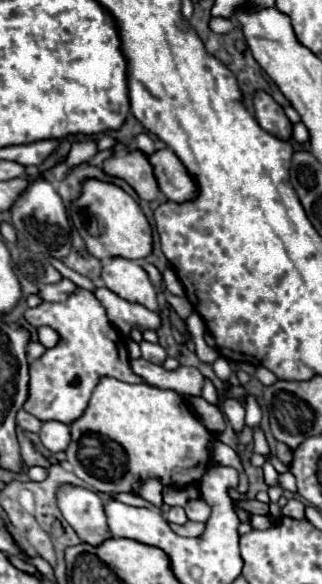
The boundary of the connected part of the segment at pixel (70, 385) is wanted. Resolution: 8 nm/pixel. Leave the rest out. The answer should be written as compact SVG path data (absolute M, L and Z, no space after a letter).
M75 289L75 295L69 295L61 303L41 303L39 307L27 309L25 319L29 325L49 325L63 337L57 347L47 349L43 357L29 365L29 399L23 409L39 421L71 423L81 417L93 387L101 377L115 377L125 383L141 383L141 379L133 375L129 367L125 337L119 335L119 331L115 331L115 327L109 323L105 309L91 291Z

